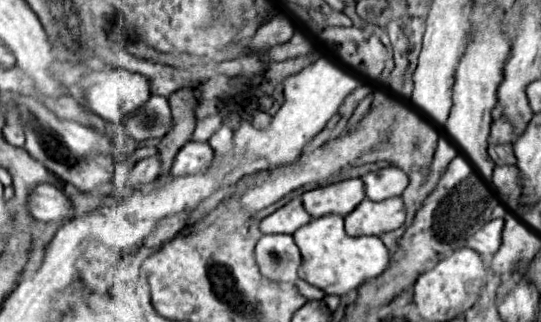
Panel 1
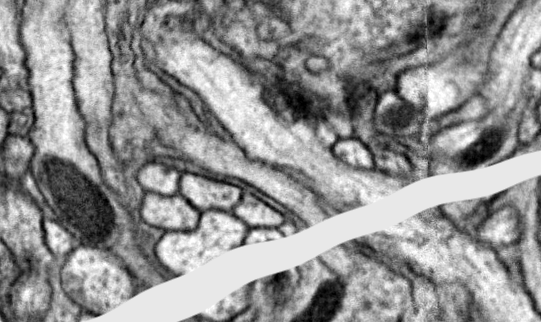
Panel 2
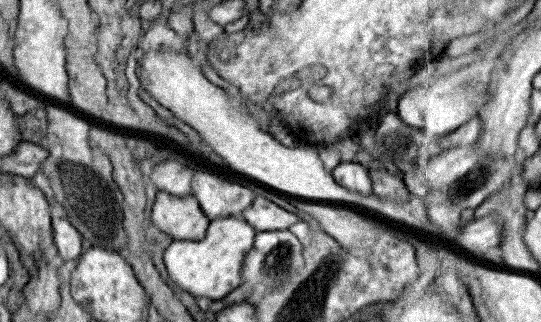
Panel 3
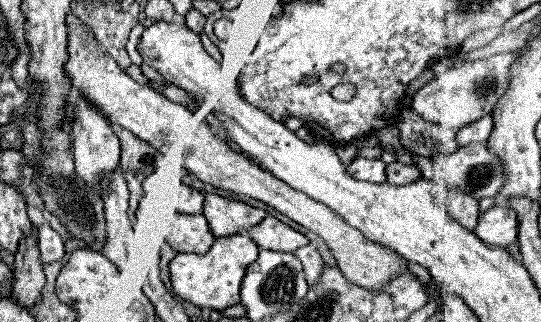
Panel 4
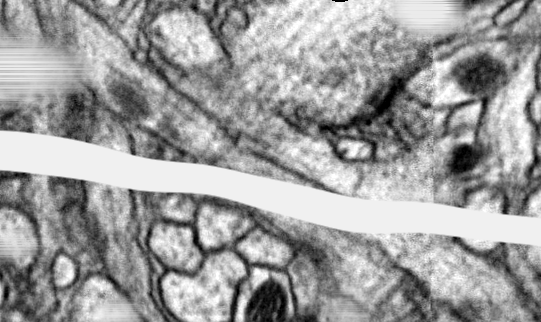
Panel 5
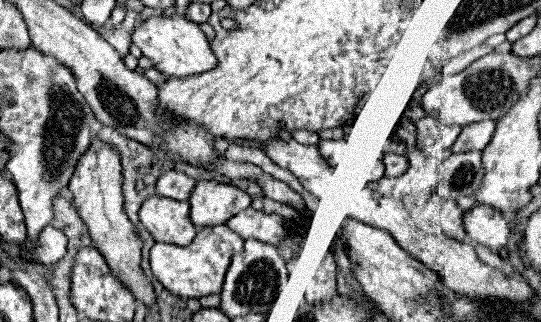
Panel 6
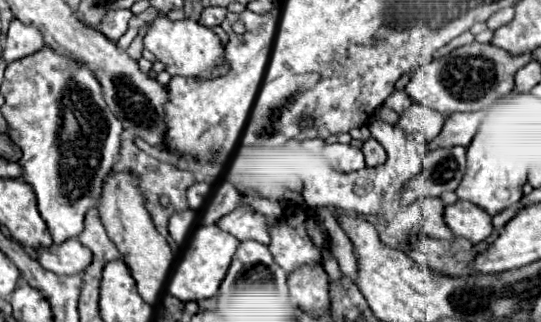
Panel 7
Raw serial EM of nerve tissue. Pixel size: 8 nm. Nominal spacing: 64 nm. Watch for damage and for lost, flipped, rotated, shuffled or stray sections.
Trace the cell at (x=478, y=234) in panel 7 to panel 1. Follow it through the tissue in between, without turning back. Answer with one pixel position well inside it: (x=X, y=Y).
(x=47, y=202)

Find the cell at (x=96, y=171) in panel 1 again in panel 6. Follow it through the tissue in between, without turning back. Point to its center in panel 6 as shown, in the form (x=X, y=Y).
(x=451, y=216)

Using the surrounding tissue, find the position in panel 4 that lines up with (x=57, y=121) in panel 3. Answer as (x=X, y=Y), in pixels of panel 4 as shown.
(x=42, y=130)

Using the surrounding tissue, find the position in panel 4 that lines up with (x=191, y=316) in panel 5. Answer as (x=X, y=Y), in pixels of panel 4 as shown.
(x=198, y=296)

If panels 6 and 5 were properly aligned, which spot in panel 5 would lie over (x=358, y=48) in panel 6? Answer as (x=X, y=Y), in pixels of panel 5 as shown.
(x=370, y=49)

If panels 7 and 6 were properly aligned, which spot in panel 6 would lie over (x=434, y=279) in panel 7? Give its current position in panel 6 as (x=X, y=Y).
(x=455, y=290)

